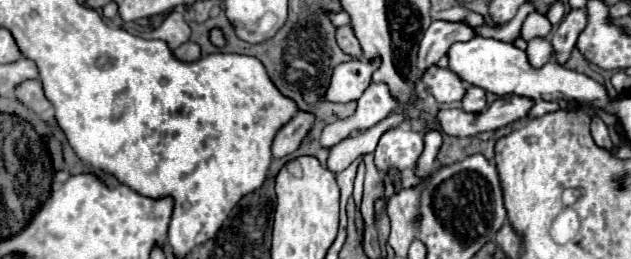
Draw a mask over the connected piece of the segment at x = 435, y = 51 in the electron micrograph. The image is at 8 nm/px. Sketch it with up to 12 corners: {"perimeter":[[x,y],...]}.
{"perimeter":[[432,21],[418,51],[418,79],[456,41],[476,33],[466,23]]}

